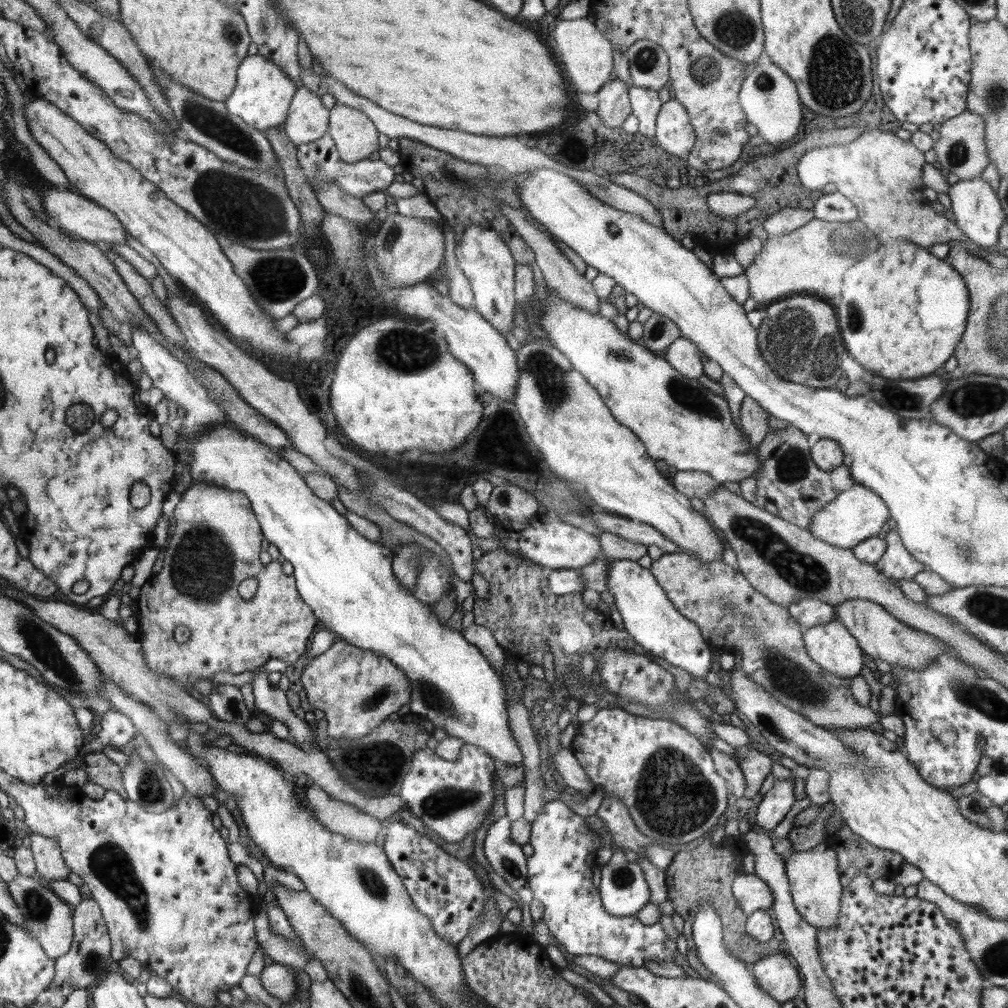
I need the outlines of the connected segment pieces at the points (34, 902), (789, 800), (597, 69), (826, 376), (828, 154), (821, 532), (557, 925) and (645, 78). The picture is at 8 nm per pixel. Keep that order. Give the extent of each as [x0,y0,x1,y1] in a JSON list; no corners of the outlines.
[[7,875,73,959],[754,777,796,835],[554,18,614,94],[758,295,842,389],[796,130,994,255],[809,483,890,549],[527,799,679,967],[625,38,669,91]]

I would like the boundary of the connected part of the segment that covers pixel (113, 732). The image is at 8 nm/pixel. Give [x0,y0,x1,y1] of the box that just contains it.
[90,709,138,752]

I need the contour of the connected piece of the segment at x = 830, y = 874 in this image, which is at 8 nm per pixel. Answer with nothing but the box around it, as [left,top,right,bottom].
[785,843,841,927]

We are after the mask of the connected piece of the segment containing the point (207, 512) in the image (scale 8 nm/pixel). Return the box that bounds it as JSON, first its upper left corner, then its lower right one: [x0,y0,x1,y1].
[136,481,319,689]

